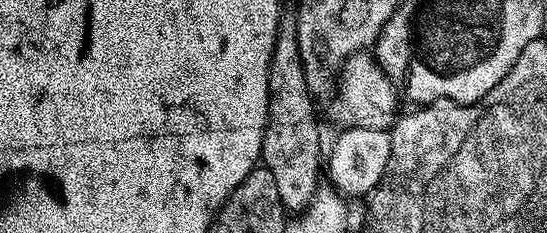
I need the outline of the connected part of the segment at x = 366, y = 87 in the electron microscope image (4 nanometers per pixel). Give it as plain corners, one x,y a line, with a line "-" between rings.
361,51
344,62
338,73
338,88
327,105
329,119
337,121
344,129
370,127
391,130
398,116
396,108
402,105
402,101
395,83
382,71
375,56
371,52

